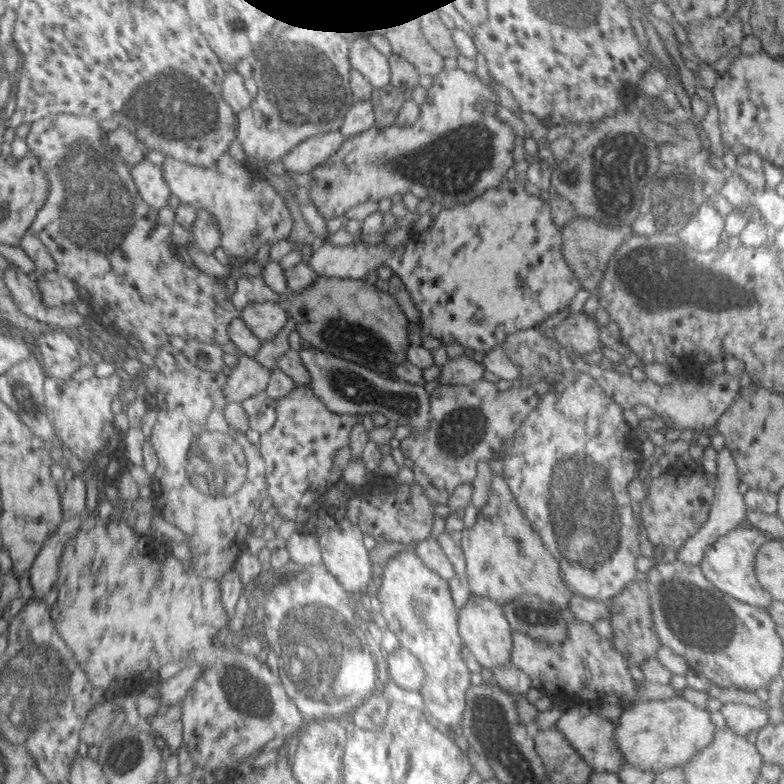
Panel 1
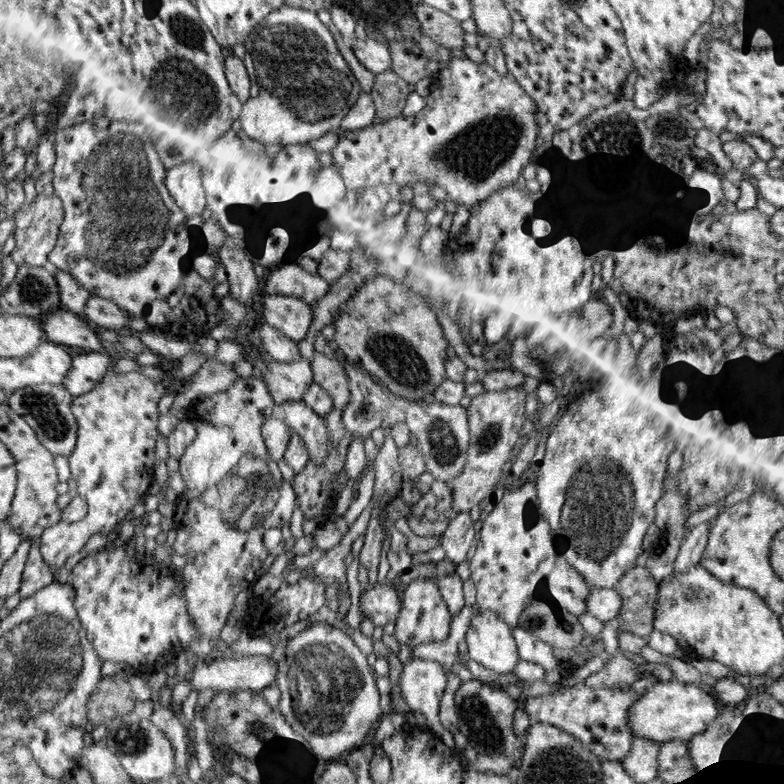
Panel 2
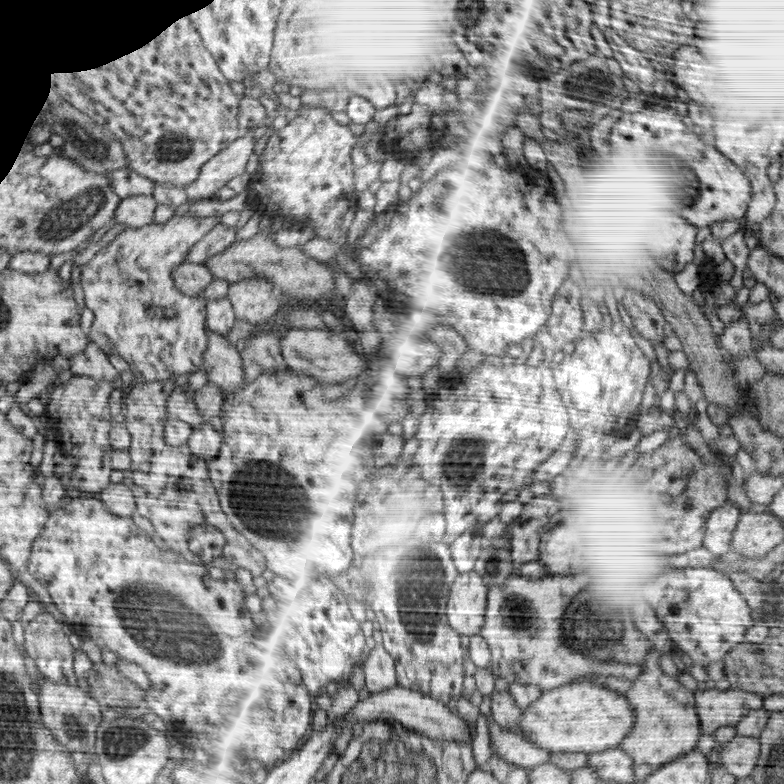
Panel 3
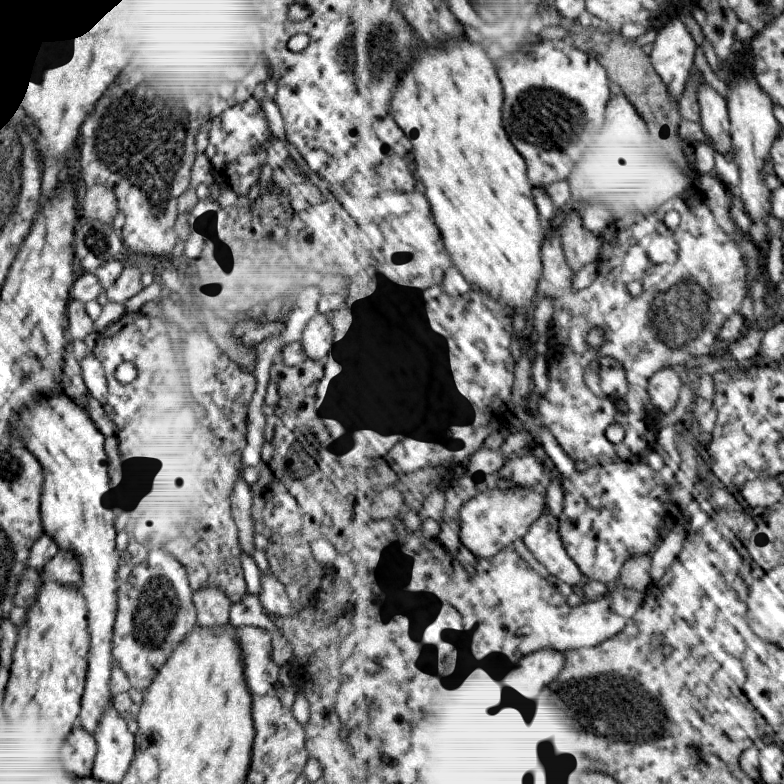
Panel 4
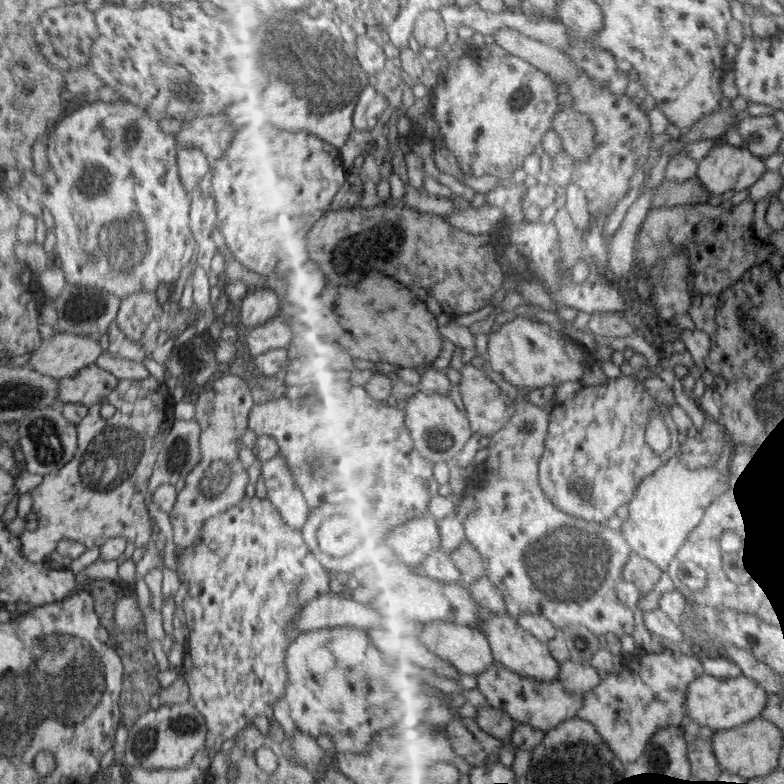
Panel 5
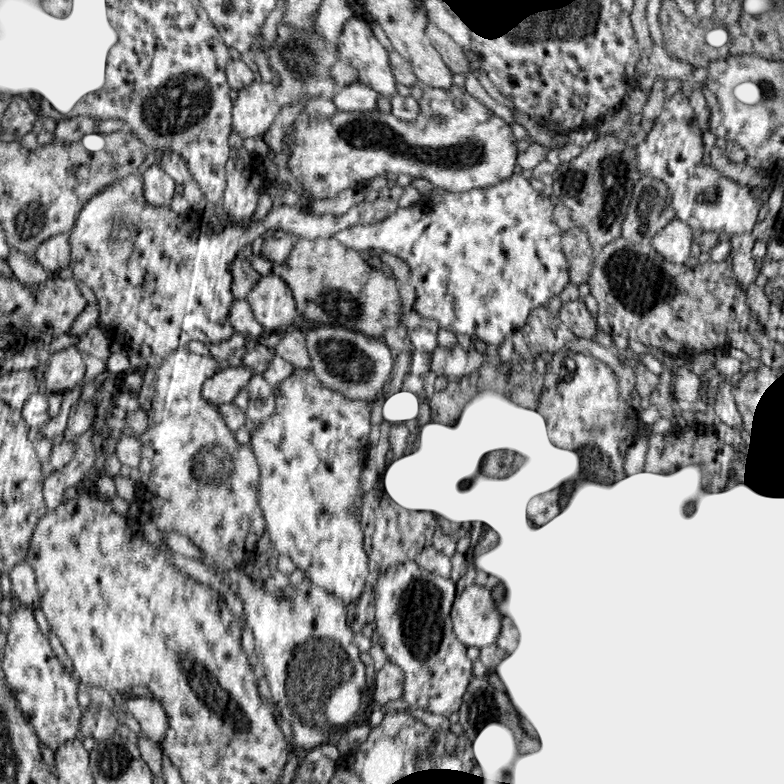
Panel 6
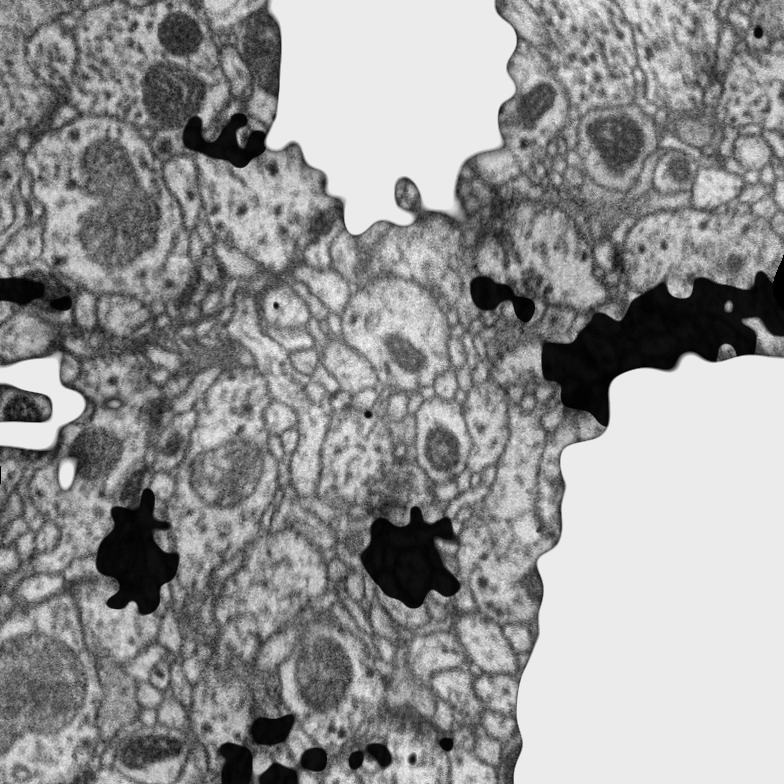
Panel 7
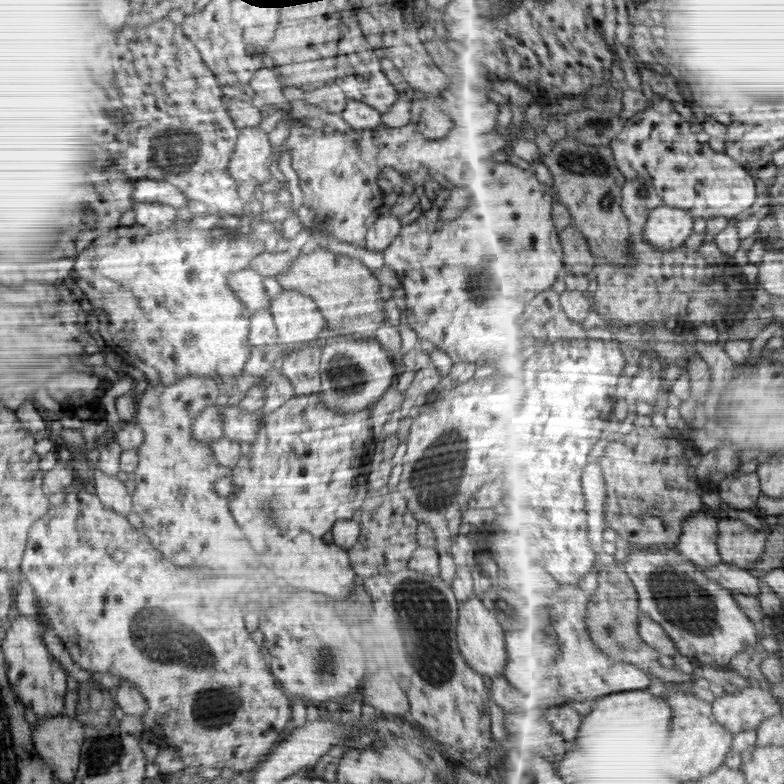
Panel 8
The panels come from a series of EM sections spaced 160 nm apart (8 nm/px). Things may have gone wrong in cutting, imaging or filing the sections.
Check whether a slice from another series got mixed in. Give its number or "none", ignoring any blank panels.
4

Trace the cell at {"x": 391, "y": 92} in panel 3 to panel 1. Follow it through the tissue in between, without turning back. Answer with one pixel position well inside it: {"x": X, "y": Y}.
{"x": 366, "y": 59}

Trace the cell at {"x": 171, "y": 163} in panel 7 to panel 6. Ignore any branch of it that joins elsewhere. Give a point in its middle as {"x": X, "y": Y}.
{"x": 159, "y": 188}

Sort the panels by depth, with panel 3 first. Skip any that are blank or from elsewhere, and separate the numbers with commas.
3, 8, 6, 1, 2, 7, 5

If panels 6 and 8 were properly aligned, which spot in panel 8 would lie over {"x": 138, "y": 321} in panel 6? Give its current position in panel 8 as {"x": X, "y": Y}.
{"x": 147, "y": 337}

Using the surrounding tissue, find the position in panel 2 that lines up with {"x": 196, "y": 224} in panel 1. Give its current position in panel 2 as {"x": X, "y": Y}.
{"x": 219, "y": 223}

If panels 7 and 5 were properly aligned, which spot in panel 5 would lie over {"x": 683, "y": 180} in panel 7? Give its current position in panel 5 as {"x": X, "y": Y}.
{"x": 678, "y": 173}

